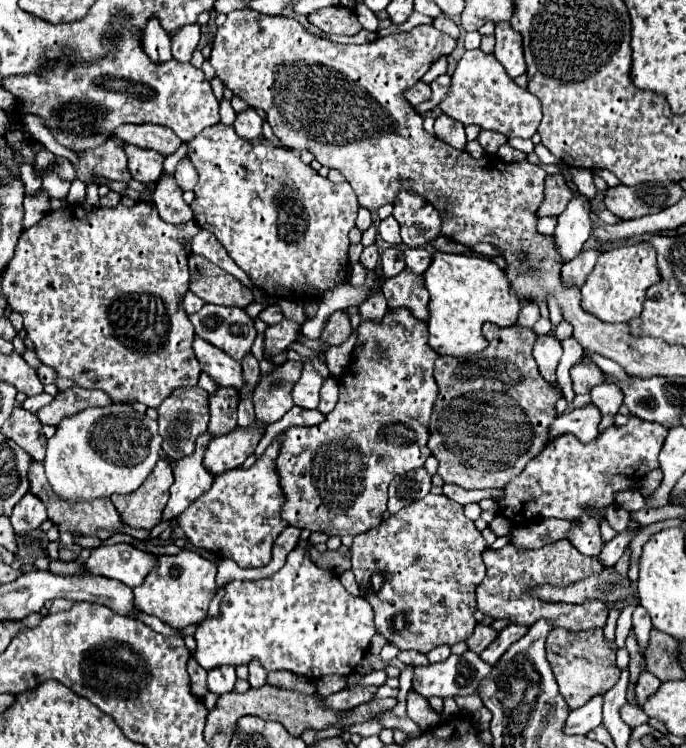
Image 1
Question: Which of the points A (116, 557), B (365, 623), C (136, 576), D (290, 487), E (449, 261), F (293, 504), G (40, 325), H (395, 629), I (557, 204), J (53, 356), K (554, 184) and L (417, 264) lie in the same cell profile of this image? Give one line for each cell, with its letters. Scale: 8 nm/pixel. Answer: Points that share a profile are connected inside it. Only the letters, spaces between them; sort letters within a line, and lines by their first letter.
A C
B
D F
E
G J
H
I K
L

